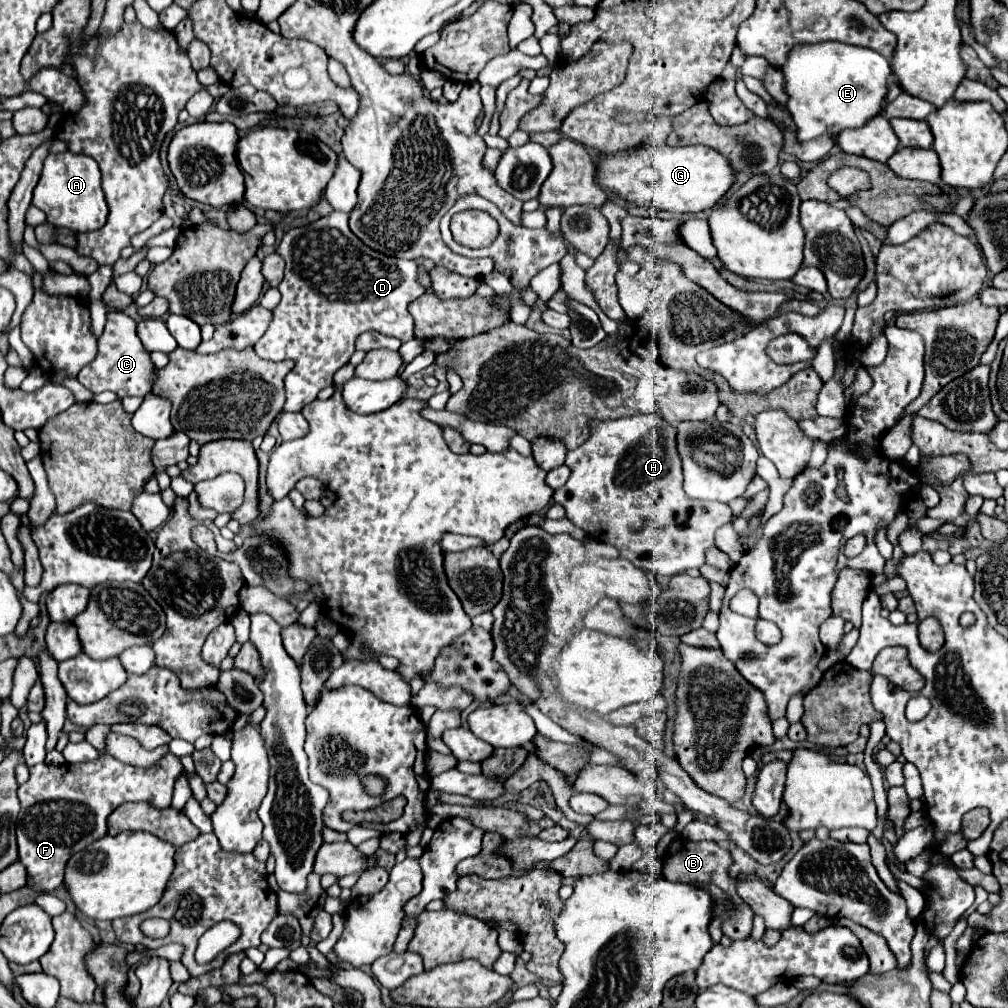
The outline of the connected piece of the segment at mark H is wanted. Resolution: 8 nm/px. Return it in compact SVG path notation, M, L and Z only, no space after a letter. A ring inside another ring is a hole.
M660 414L592 422L588 442L566 454L566 466L572 474L568 482L554 492L554 502L562 504L566 516L576 526L584 528L590 538L616 546L622 558L642 570L672 576L688 568L700 568L704 564L704 552L714 544L714 532L732 518L728 504L698 502L684 494L682 468L676 452L676 428L662 420Z

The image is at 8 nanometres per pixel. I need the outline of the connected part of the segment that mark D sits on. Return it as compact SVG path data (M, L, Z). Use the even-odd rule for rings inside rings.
M332 212L308 226L292 228L284 234L276 252L284 258L286 270L284 280L278 290L282 294L280 304L274 308L274 318L266 334L256 342L254 350L266 360L294 360L296 366L284 378L286 402L284 412L300 412L306 404L316 400L316 394L332 386L332 376L336 370L346 366L354 354L354 340L366 332L380 332L386 336L400 338L400 342L410 342L414 338L414 320L408 312L408 305L426 292L418 280L418 266L412 260L402 260L396 256L384 256L368 248L360 238L356 238L348 228L348 214Z

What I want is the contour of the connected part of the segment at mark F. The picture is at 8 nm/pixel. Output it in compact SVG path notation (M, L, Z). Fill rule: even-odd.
M96 724L86 732L86 740L99 751L99 756L94 762L60 764L60 766L50 766L46 762L36 764L30 768L30 778L18 788L18 798L22 804L18 824L16 824L20 862L24 864L24 868L28 872L28 882L38 882L40 892L52 892L58 886L62 886L62 876L64 876L64 866L66 866L66 850L76 852L76 850L82 850L88 844L104 838L108 834L108 816L120 804L148 802L152 808L158 808L158 810L164 810L170 806L174 784L184 774L180 760L168 752L150 768L138 768L138 766L124 764L106 752L105 741L110 732L112 732L110 726L104 724Z

